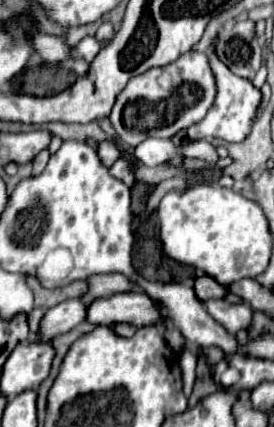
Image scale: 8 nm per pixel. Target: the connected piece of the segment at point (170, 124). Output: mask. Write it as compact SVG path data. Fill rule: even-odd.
M189 51L181 55L177 61L153 67L133 79L121 89L117 101L109 113L109 121L117 131L121 141L137 147L147 137L171 139L177 131L201 121L215 99L215 77L209 67L209 59L205 53Z

